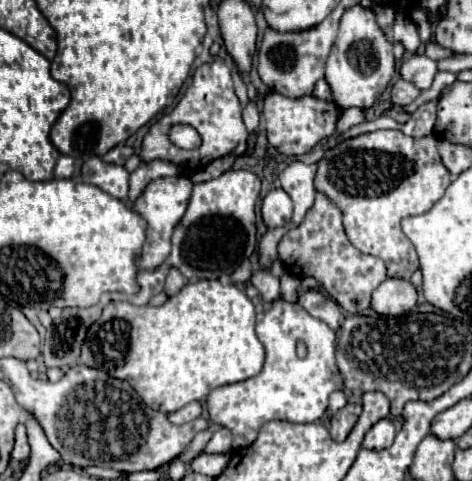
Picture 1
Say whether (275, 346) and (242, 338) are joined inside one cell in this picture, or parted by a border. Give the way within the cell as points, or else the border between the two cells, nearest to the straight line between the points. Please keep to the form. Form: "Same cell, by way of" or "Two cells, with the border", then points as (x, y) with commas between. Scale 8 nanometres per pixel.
Two cells, with the border (208, 396), (212, 390), (220, 386), (235, 384), (236, 382), (253, 378), (262, 370), (265, 362), (265, 348), (255, 331), (255, 325), (259, 318)

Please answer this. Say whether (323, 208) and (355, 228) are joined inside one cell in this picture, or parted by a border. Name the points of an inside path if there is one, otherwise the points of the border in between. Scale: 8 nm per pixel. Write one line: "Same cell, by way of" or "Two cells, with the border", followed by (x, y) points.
Two cells, with the border (317, 193), (324, 193), (330, 199), (330, 202), (333, 202), (342, 211), (343, 227), (352, 246), (364, 254), (381, 258), (386, 265), (387, 273)

